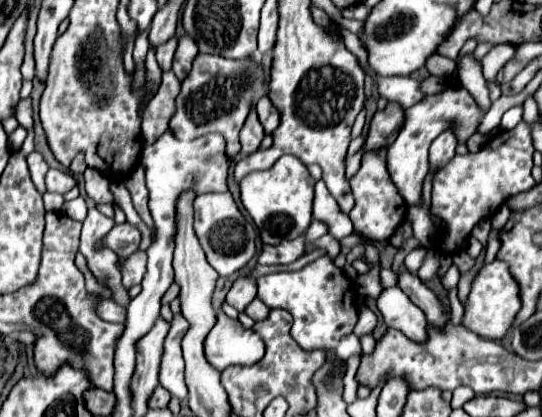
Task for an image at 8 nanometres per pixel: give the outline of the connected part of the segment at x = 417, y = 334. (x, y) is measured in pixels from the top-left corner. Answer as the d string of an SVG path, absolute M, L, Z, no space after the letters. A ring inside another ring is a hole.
M398 286L384 288L376 298L376 308L384 316L386 326L404 332L412 340L426 340L428 320L424 312L416 304L412 304Z

